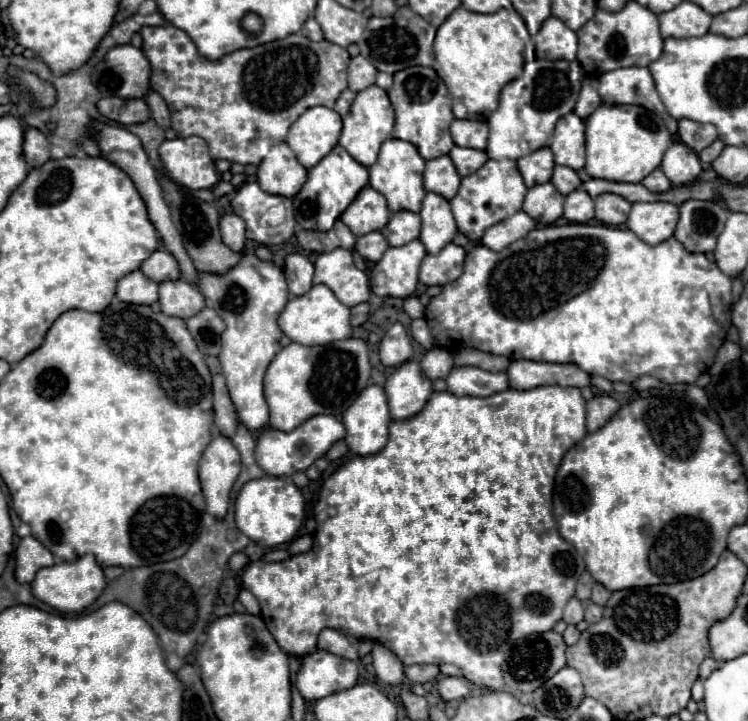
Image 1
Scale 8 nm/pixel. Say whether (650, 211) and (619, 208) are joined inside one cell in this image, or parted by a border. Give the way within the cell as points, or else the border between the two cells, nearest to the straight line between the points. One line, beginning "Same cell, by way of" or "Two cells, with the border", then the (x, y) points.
Two cells, with the border (625, 226), (627, 218), (629, 217), (629, 212), (631, 211), (632, 203)

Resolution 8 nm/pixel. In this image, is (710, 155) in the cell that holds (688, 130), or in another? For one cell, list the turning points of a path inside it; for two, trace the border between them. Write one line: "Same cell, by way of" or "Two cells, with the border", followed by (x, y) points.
Two cells, with the border (698, 153), (701, 152), (701, 150), (707, 148), (707, 146), (710, 146), (713, 142), (715, 142), (715, 140), (718, 139)

